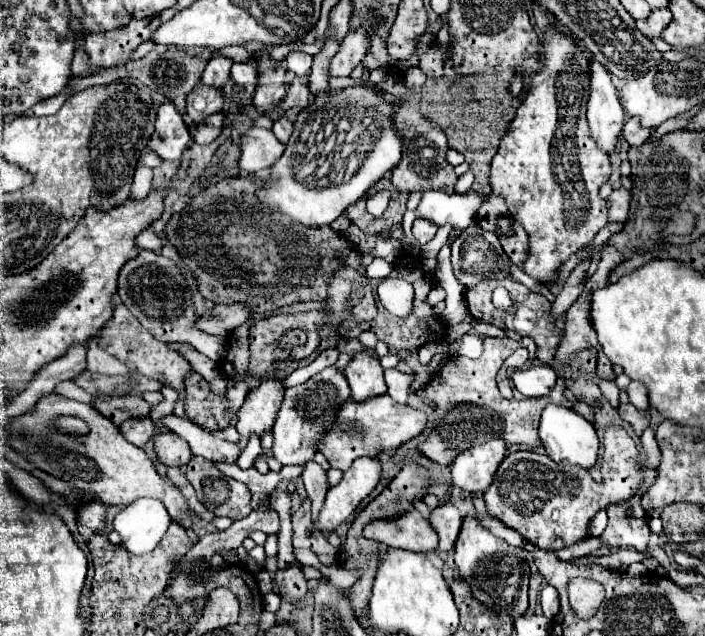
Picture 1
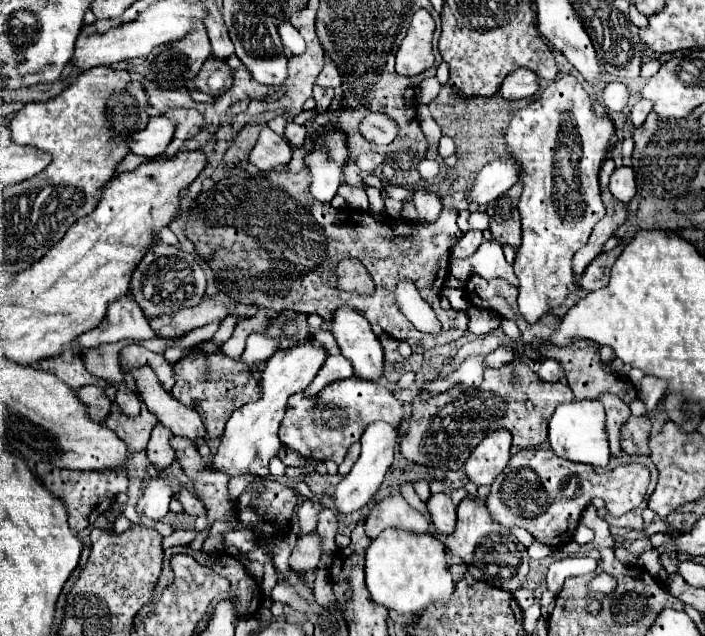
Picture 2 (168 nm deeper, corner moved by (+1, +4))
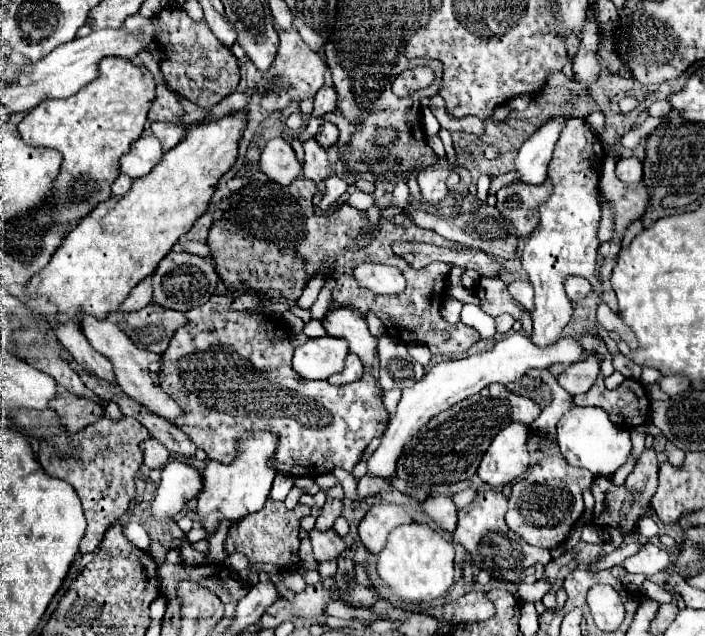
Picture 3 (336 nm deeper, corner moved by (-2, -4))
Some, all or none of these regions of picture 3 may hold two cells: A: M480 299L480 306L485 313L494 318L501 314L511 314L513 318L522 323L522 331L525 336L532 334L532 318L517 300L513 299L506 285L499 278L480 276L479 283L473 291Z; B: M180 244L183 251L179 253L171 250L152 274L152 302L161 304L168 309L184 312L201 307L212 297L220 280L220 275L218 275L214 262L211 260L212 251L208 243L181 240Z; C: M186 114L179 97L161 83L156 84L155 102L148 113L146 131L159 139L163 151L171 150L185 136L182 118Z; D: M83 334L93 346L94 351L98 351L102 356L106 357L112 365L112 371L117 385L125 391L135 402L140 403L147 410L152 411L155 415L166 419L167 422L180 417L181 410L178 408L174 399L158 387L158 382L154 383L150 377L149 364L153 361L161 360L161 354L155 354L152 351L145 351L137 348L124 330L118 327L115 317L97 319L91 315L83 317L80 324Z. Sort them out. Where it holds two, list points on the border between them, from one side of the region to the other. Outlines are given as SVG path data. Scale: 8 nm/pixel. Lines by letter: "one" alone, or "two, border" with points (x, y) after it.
A: one
B: two, border (183, 251), (199, 254), (210, 259)
C: two, border (148, 122), (163, 121), (181, 124)
D: one

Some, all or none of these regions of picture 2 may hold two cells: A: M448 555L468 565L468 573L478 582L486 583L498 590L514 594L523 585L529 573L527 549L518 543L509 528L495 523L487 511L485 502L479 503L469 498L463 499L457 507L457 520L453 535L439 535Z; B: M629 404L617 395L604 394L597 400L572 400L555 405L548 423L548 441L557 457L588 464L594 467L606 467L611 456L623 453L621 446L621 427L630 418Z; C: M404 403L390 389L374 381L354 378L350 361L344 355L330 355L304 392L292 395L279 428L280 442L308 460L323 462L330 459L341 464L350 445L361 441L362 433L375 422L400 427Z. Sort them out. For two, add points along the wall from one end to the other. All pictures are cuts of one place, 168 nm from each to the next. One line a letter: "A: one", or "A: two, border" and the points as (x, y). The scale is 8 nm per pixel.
A: one
B: two, border (597, 399), (603, 408), (604, 430), (611, 455)
C: two, border (353, 376), (331, 382), (312, 397), (304, 397), (302, 395), (303, 392)

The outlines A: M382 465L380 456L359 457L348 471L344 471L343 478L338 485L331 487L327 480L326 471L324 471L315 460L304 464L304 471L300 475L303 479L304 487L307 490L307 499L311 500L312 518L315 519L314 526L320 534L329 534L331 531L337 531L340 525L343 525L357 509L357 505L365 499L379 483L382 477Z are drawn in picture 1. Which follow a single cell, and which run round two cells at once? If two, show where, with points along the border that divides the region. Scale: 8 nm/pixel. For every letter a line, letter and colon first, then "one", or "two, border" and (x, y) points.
A: two, border (331, 487), (326, 493), (316, 519)

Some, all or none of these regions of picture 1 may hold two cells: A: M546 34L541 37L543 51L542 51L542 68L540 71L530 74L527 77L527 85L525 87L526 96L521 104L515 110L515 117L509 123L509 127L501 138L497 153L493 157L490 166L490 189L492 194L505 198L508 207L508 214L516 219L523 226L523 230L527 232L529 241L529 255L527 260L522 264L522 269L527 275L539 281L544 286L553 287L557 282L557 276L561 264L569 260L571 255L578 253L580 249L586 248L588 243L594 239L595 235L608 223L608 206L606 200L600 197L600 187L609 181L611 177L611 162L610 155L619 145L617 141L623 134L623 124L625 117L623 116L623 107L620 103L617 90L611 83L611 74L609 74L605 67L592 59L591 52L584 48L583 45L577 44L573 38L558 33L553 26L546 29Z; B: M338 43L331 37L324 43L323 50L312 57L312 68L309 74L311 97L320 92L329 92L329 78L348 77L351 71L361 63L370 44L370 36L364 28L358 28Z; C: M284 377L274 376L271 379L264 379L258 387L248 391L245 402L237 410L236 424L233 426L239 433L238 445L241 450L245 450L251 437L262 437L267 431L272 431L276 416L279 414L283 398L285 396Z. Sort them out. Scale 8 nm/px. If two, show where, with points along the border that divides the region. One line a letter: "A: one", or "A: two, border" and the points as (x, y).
A: two, border (592, 59), (588, 63), (588, 99), (585, 116), (591, 137), (609, 155)
B: two, border (340, 43), (330, 60), (329, 76)
C: one

